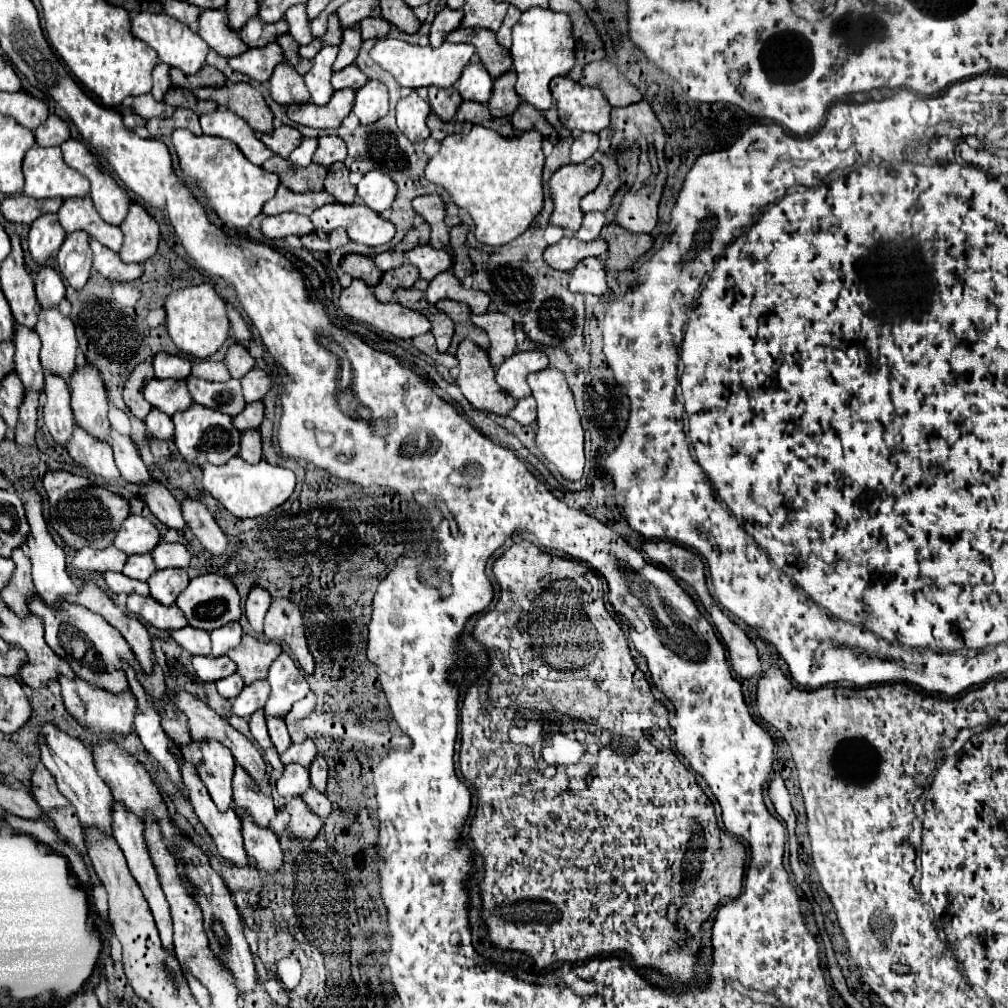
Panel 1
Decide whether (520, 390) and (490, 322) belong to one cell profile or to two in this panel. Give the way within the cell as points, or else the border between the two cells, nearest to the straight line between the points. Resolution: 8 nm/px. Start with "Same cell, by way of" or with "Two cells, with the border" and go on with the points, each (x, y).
Two cells, with the border (495, 368), (498, 368), (502, 363), (504, 363), (506, 359), (508, 359), (508, 357), (511, 357), (516, 351)

